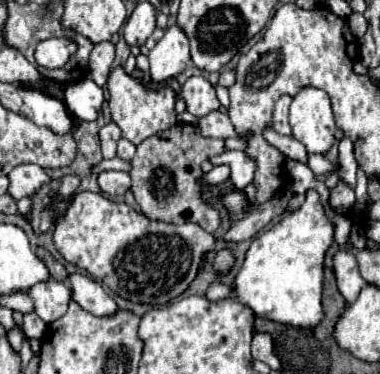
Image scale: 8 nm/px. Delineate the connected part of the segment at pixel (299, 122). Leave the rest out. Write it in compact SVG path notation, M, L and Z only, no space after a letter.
M304 87L290 105L292 137L300 141L308 153L326 153L334 145L336 124L330 99L322 89Z

